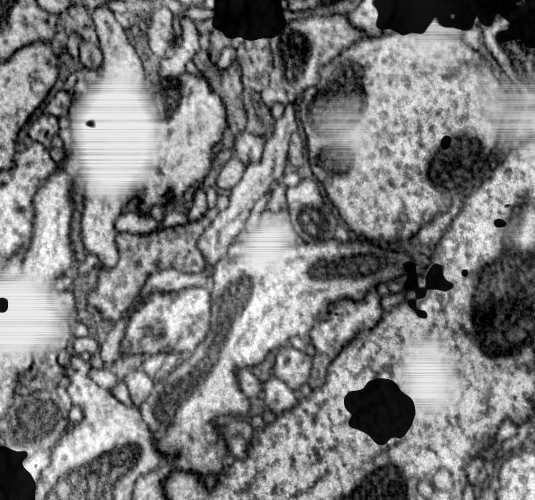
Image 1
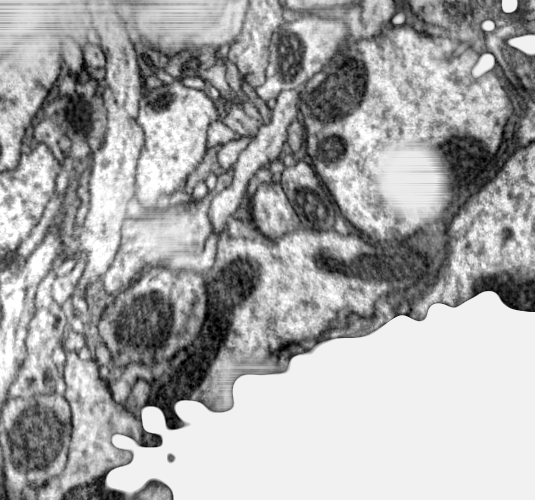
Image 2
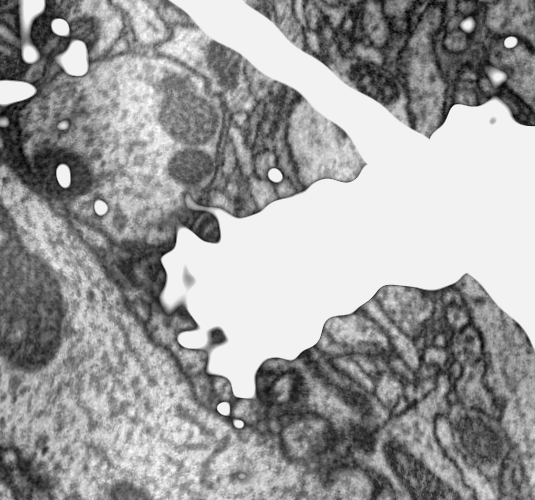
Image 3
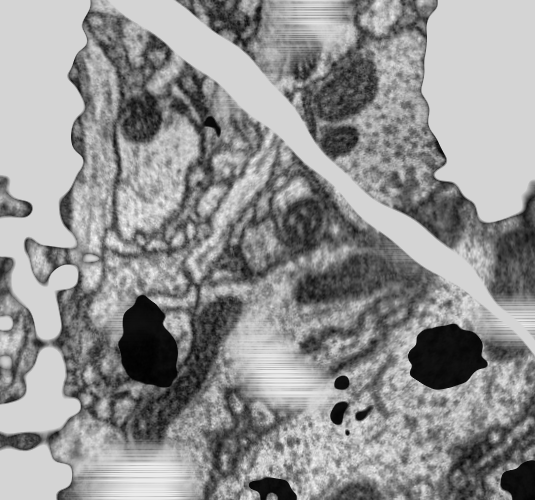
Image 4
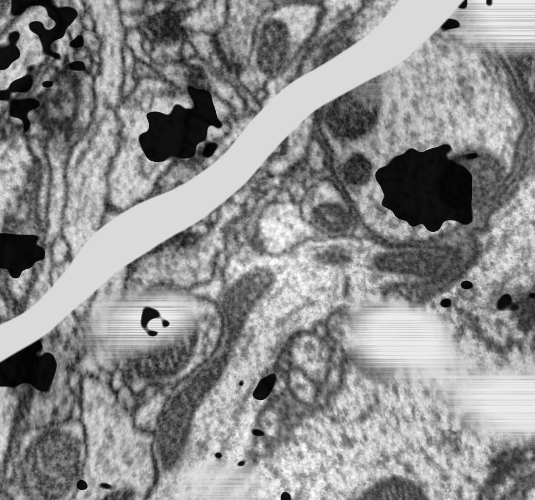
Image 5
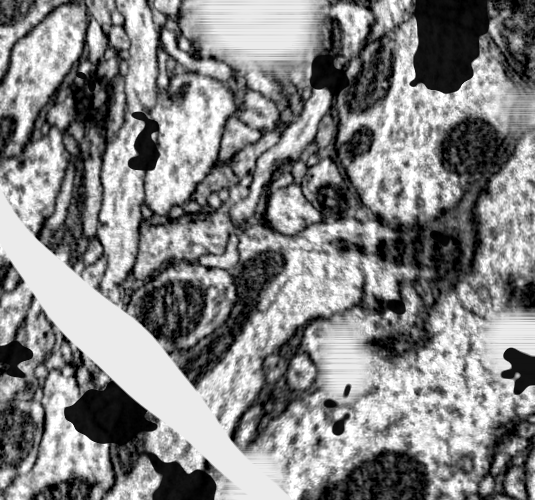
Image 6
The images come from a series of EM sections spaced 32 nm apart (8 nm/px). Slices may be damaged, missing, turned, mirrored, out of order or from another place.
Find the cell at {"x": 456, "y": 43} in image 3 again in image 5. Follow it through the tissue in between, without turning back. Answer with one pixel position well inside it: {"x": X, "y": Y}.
{"x": 90, "y": 40}

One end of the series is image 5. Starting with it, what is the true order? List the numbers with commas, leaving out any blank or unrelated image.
5, 6, 2, 4, 1, 3

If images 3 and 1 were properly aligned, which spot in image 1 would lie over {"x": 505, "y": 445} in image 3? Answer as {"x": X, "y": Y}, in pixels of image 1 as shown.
{"x": 9, "y": 424}

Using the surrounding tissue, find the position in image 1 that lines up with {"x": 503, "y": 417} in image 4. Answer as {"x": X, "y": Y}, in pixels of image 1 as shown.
{"x": 512, "y": 411}

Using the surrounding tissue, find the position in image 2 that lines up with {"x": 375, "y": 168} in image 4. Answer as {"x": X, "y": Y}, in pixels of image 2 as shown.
{"x": 364, "y": 190}

